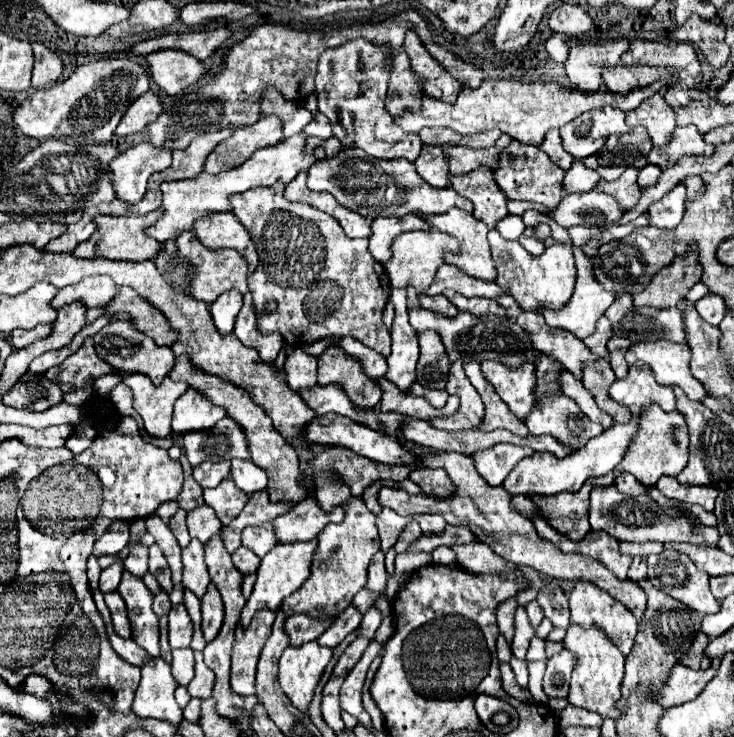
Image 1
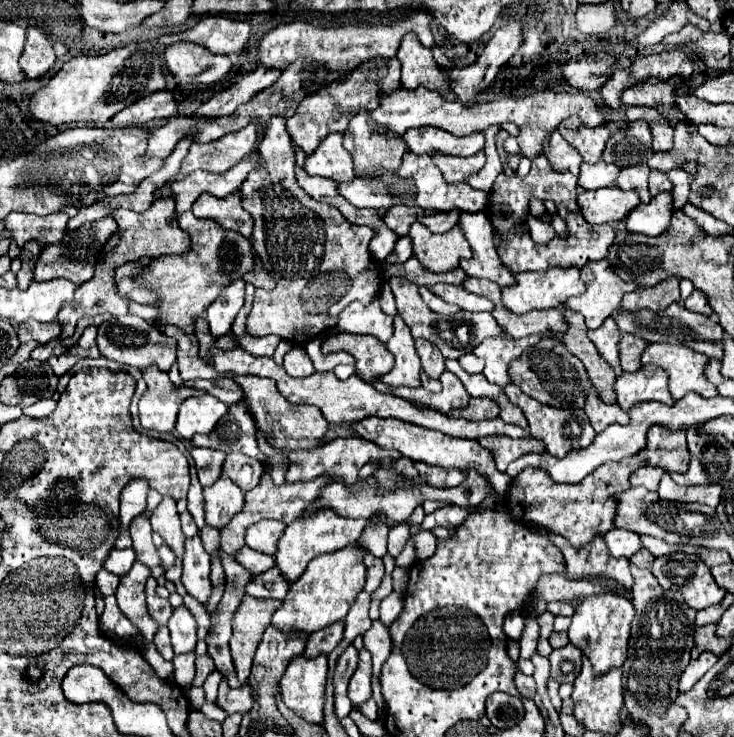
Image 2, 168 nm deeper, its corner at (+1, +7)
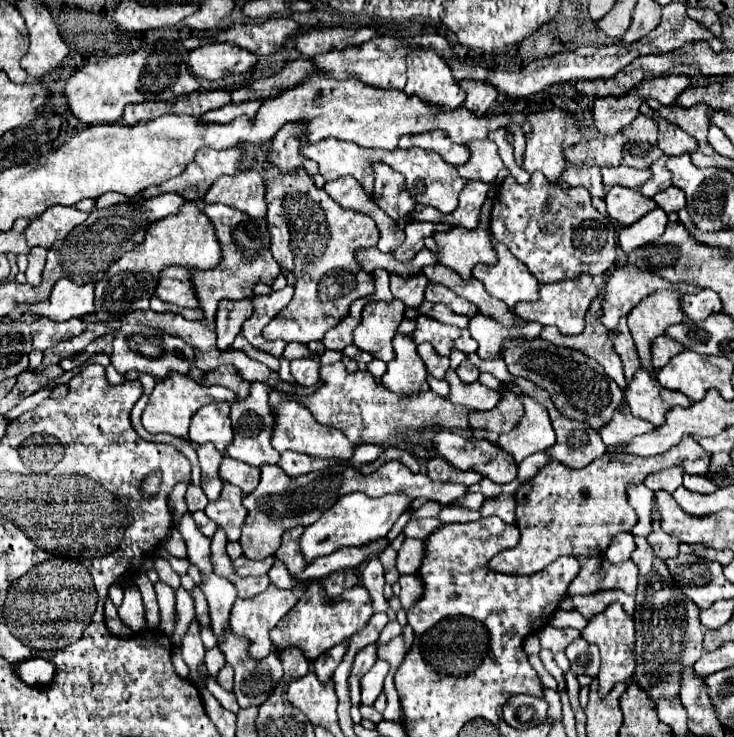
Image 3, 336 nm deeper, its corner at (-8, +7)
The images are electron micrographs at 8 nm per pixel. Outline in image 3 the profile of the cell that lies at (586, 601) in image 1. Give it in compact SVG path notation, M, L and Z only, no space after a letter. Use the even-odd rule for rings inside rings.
M612 603L602 613L594 615L588 621L588 625L582 629L582 637L588 643L598 645L598 649L600 649L600 657L602 657L602 665L600 665L600 673L598 673L600 695L606 695L616 683L620 683L620 681L628 683L632 679L634 669L636 669L636 661L634 661L634 617L630 613L626 613L620 603Z

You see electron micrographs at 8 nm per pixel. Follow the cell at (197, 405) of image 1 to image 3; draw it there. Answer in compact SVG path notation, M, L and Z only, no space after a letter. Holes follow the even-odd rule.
M210 403L200 407L192 415L188 437L196 445L214 443L216 449L224 453L226 445L232 441L230 403Z

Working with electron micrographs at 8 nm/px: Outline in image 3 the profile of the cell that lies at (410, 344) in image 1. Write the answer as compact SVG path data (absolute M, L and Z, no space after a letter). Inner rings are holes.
M396 335L394 337L394 361L388 363L386 373L382 375L382 385L394 393L420 393L428 391L426 383L426 365L416 353L416 343L410 335Z

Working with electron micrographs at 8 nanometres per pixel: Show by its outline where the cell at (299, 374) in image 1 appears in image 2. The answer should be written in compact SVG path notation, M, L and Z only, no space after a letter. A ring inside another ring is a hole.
M297 345L291 347L291 351L285 355L283 367L291 377L309 377L311 373L315 373L309 355L305 353L305 349L301 349Z

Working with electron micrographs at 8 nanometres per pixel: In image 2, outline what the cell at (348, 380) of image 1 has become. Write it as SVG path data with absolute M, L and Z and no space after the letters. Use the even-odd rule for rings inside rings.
M337 333L329 335L323 345L323 353L335 353L335 351L347 351L357 359L357 373L363 381L375 381L381 375L389 373L393 367L393 355L373 335L355 335L355 333Z

